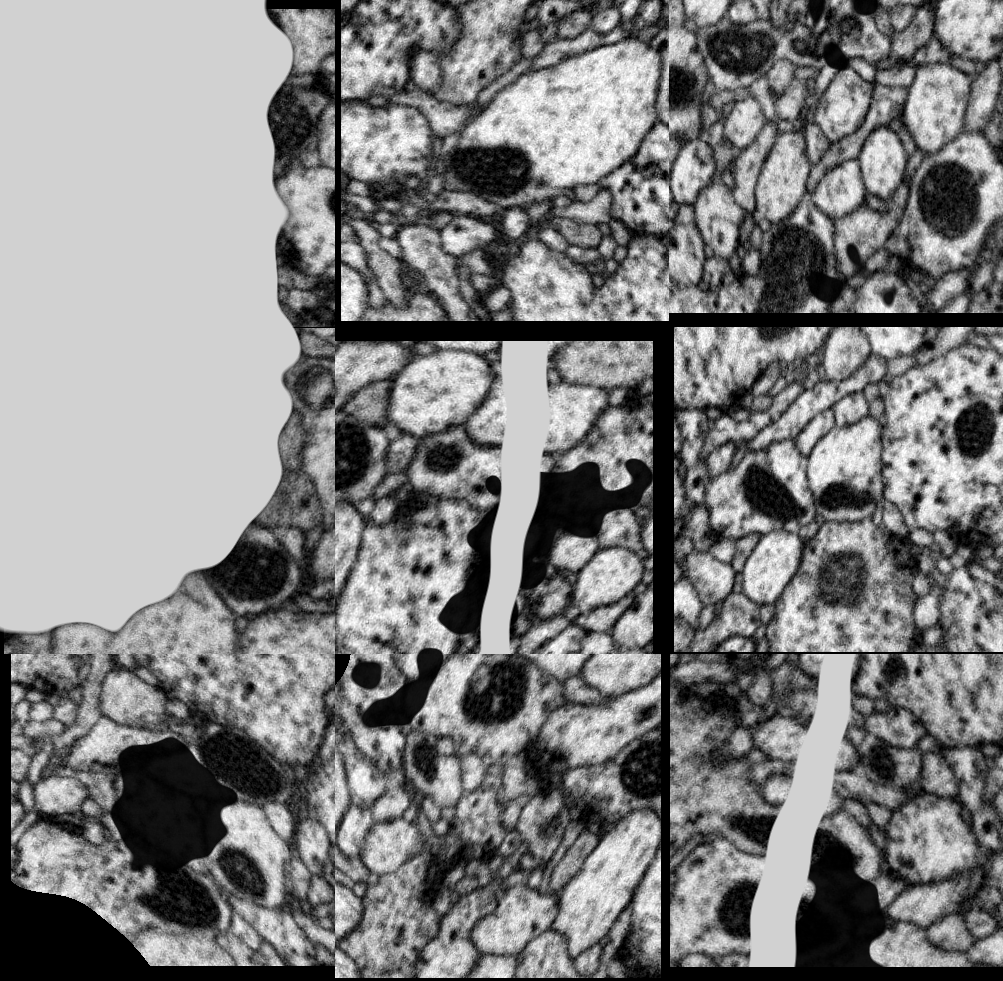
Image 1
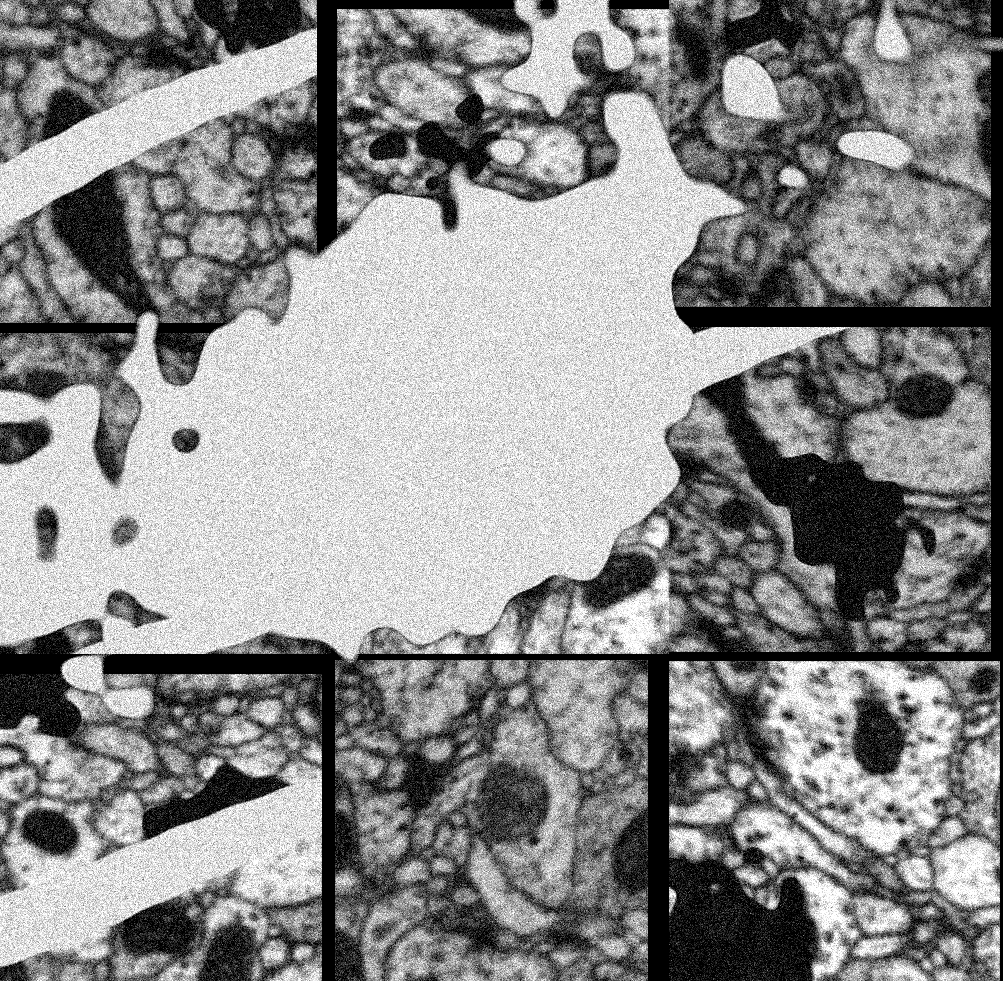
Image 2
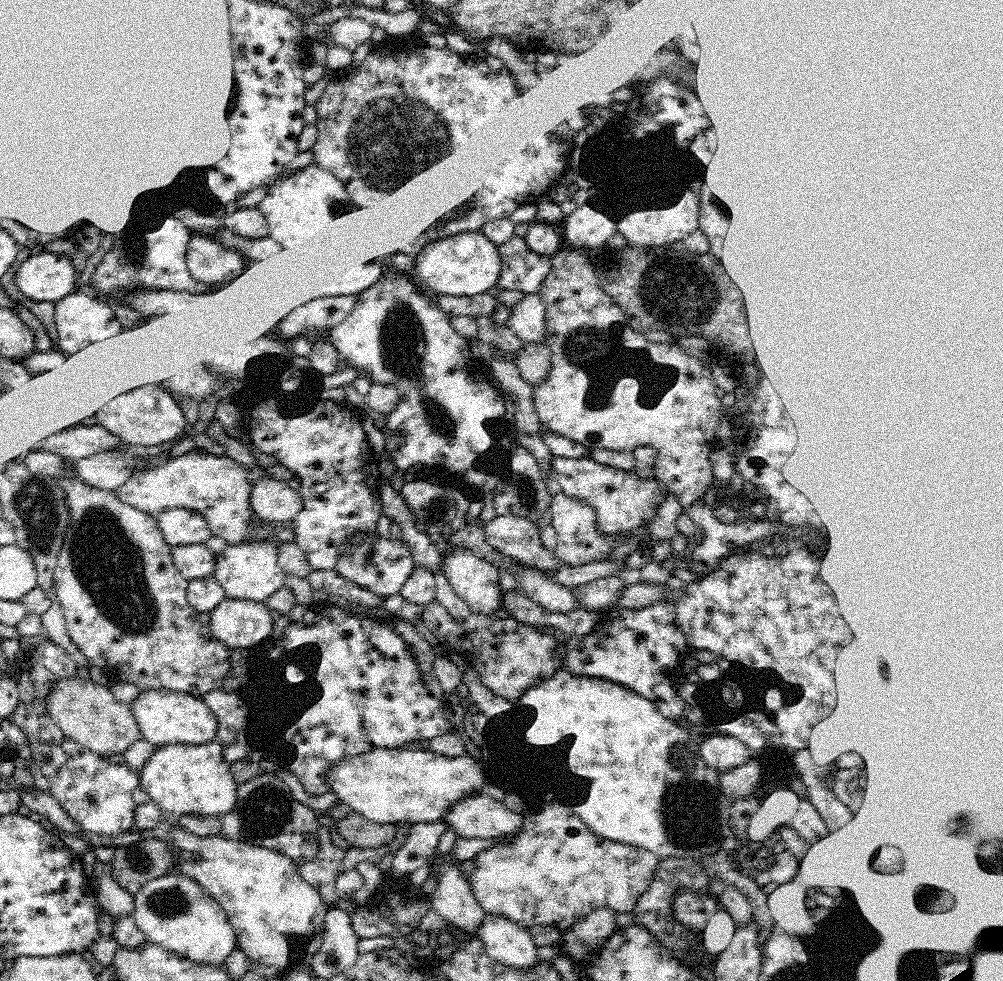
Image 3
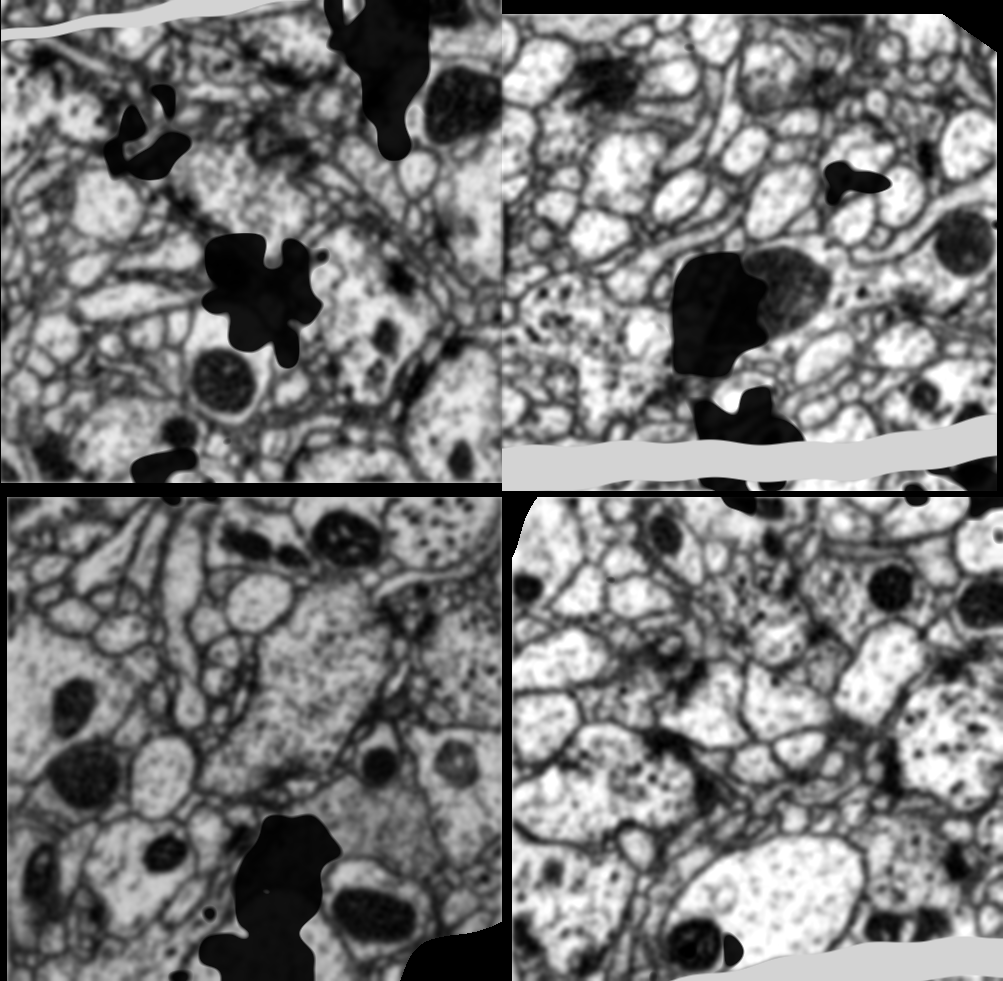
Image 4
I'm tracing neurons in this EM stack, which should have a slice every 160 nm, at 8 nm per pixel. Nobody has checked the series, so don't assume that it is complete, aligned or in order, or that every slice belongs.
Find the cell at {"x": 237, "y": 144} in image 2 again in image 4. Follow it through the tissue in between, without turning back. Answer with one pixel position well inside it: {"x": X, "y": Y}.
{"x": 629, "y": 284}

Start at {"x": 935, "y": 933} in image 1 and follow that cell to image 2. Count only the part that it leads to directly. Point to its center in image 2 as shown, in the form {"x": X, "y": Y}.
{"x": 860, "y": 386}

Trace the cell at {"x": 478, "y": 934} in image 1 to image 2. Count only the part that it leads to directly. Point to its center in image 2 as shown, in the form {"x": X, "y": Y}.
{"x": 810, "y": 291}

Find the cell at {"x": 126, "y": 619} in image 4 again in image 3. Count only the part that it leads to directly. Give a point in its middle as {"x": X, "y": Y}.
{"x": 527, "y": 320}

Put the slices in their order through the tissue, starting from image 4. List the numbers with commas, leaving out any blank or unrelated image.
4, 1, 3, 2

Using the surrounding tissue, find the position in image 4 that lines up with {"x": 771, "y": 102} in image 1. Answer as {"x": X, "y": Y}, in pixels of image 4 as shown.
{"x": 784, "y": 142}

